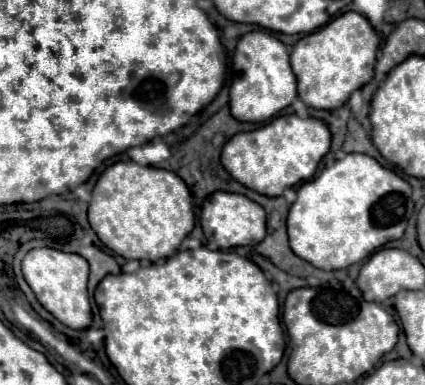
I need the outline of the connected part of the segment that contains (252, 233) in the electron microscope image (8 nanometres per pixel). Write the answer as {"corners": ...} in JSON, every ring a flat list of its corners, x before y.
{"corners":[[216,191,212,193,200,213,202,231,208,239,208,243,216,249,230,249,230,247,242,247,242,245,258,245,266,237,266,211,246,195,238,193,226,193]]}

